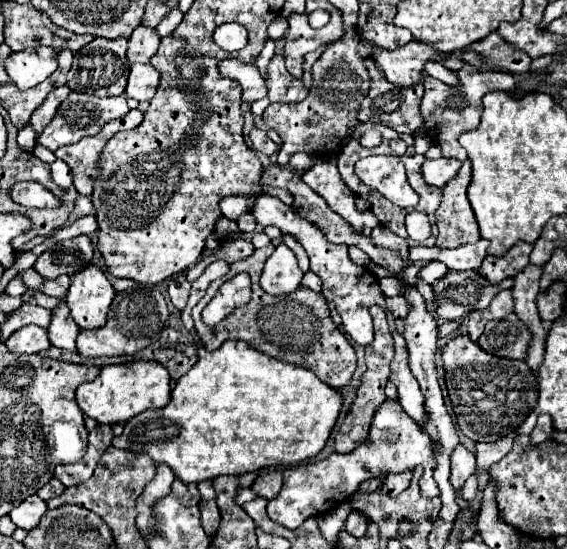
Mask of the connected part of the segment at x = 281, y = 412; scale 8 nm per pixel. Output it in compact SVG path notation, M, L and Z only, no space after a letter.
M226 341L218 351L210 353L197 344L198 361L176 381L172 401L162 409L150 409L124 425L124 433L114 437L112 445L134 453L148 453L154 463L166 463L184 483L200 483L218 475L242 475L268 467L292 467L316 457L328 437L342 407L342 395L322 383L312 371L280 363L266 357L246 341Z

